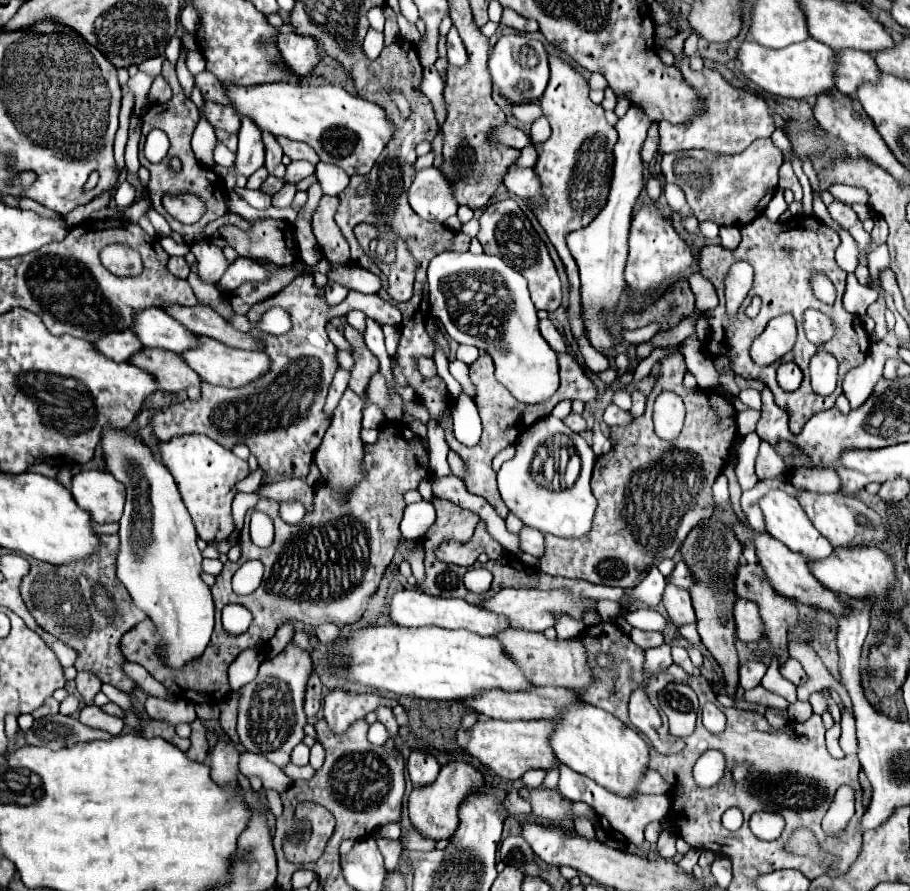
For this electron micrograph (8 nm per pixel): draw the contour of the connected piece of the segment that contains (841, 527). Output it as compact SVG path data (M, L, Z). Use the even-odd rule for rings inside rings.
M799 488L797 500L803 506L807 518L813 522L813 526L833 546L859 546L859 544L875 544L879 540L885 540L885 530L879 514L853 496L845 496L841 492L809 492Z

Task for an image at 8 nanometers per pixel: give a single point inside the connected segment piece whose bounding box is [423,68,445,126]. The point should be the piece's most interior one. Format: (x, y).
(433, 86)

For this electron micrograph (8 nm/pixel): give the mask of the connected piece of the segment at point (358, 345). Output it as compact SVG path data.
M351 326L345 328L345 338L351 344L351 356L355 360L355 366L351 370L351 382L349 388L359 394L363 400L367 400L367 386L369 380L373 378L373 374L379 372L379 360L367 350L363 336L355 334L355 330L351 330Z

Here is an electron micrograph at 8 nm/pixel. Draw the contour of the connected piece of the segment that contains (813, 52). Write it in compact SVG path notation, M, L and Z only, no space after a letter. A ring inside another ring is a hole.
M807 38L799 44L791 44L781 50L763 48L755 42L745 40L737 50L737 60L743 76L755 82L761 90L783 98L809 98L835 88L835 74L831 74L831 54L833 50L829 46L813 38Z

